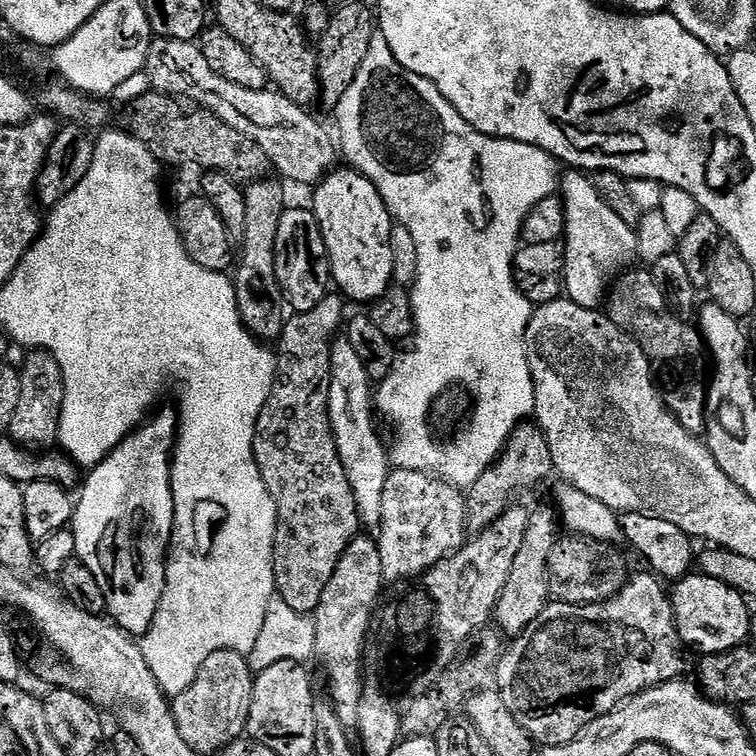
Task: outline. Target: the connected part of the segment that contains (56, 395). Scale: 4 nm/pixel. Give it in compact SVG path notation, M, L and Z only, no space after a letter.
M32 350L24 364L19 365L22 394L18 397L18 410L14 410L11 439L28 450L44 450L57 443L60 435L60 419L64 405L64 379L62 366L49 352Z

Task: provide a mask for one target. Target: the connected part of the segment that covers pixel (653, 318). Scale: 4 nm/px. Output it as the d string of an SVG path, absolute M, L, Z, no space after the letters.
M629 270L613 283L606 297L606 315L612 319L627 336L632 336L642 346L646 358L652 367L652 375L656 378L656 386L664 404L678 418L678 422L686 431L700 434L705 431L708 414L708 389L710 387L710 353L699 327L688 325L687 319L674 315L668 309L668 297L661 281L651 271Z

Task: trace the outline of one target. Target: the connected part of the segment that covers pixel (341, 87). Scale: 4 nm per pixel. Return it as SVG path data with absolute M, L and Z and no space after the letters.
M344 4L335 13L331 13L328 28L318 37L318 55L316 69L320 79L320 100L335 110L340 105L342 94L350 90L350 82L358 78L358 70L362 70L362 61L370 50L370 42L378 34L378 16L364 4Z

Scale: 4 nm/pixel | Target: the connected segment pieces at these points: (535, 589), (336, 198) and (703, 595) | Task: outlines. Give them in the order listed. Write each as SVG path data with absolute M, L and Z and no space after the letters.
M532 508L528 513L528 525L522 546L518 549L518 555L514 558L514 566L510 569L510 578L506 578L506 586L502 586L502 594L496 603L494 624L505 637L515 638L521 636L542 614L542 610L550 603L548 590L548 563L550 554L554 550L558 539L558 512L552 508Z
M340 171L325 175L315 185L316 197L310 201L310 207L318 218L318 226L326 242L332 263L332 284L340 287L337 289L349 301L357 300L358 303L367 305L381 299L394 284L394 221L378 190L361 172Z
M703 574L684 576L675 581L673 588L676 589L671 589L670 599L676 629L680 640L689 649L697 648L700 654L730 652L747 641L744 639L748 636L752 616L748 613L749 601L744 593L730 587L729 584L723 584L718 578L710 578Z

